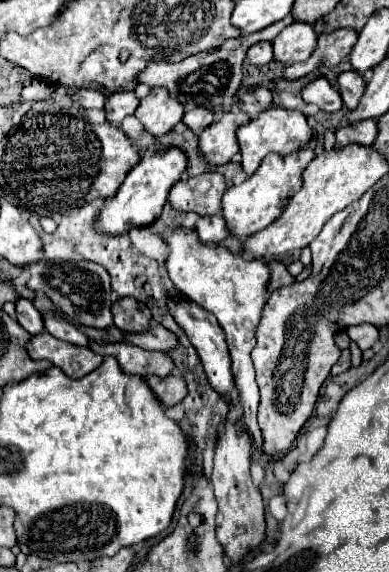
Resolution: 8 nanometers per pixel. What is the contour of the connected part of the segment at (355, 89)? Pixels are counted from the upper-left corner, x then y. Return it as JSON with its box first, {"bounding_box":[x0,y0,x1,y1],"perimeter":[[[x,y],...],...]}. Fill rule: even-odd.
{"bounding_box":[337,71,365,109],"perimeter":[[[345,71],[337,77],[337,85],[339,85],[343,105],[347,109],[355,109],[365,91],[365,81],[361,79],[361,75],[355,71]]]}

